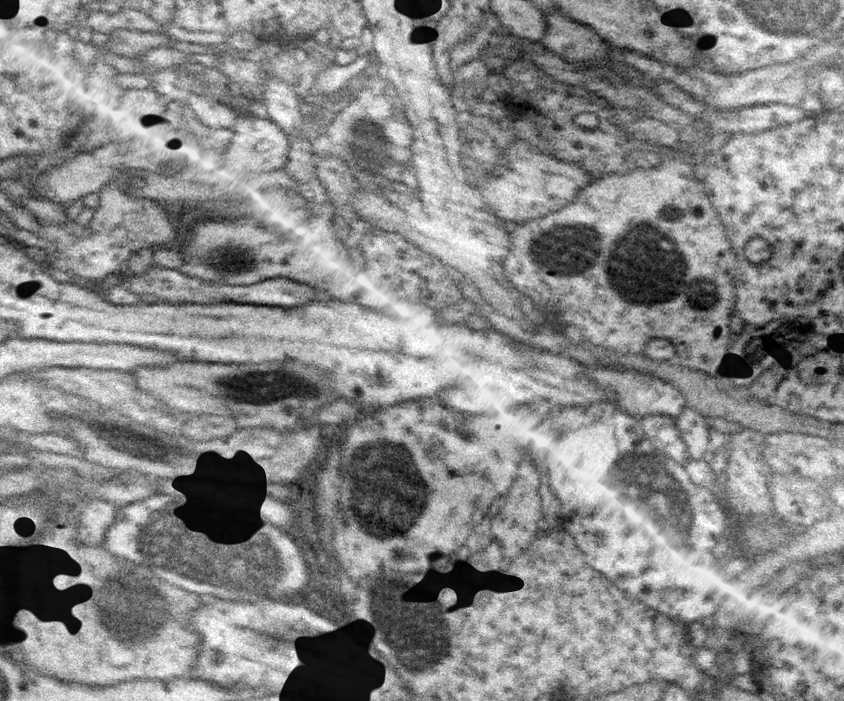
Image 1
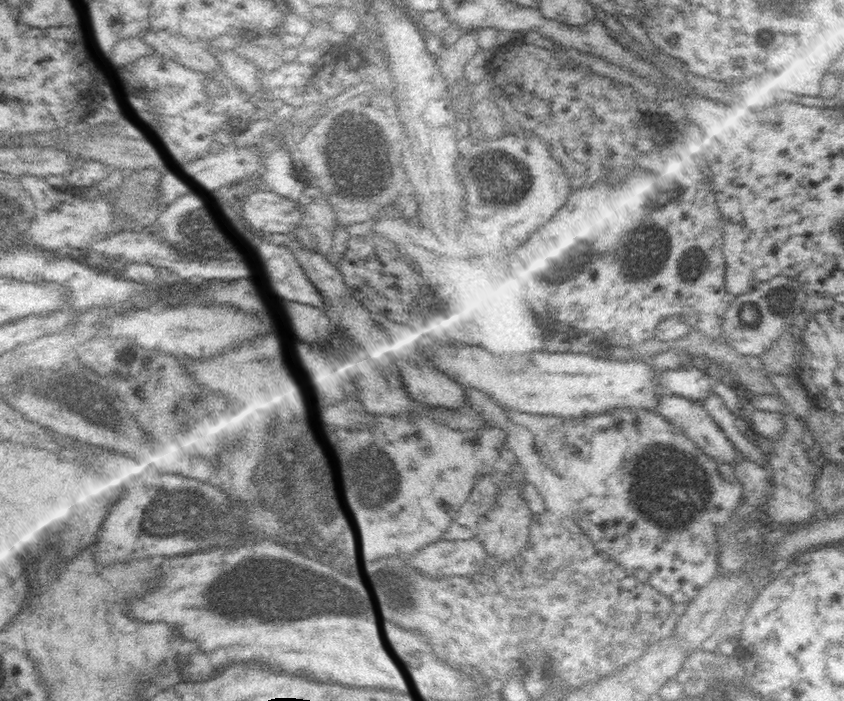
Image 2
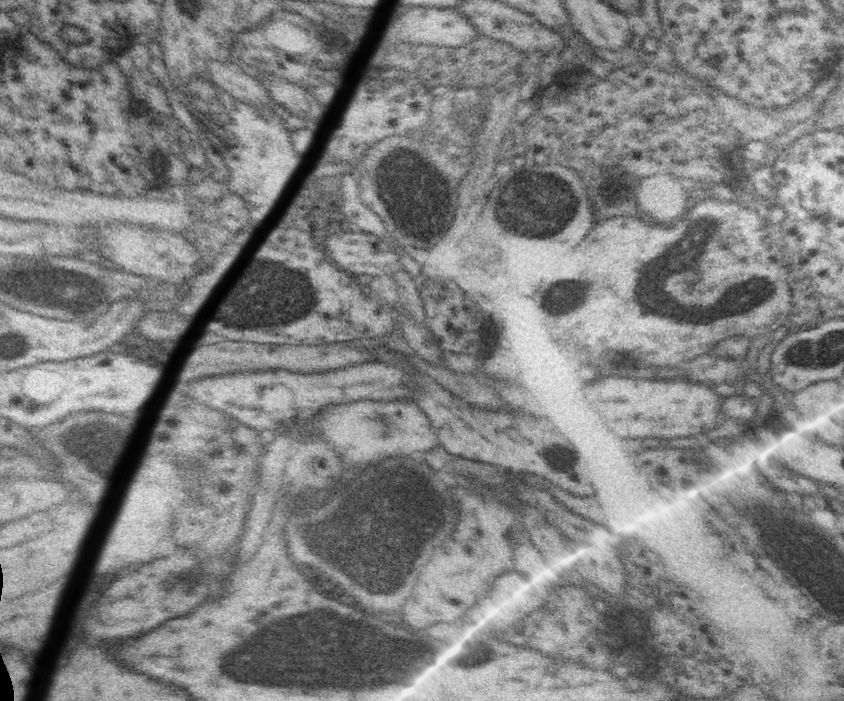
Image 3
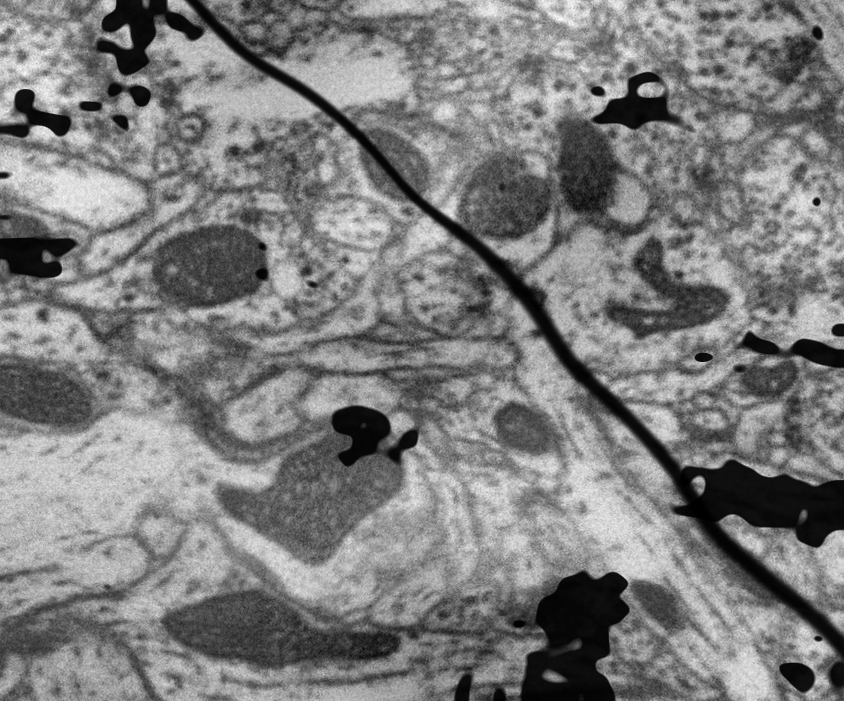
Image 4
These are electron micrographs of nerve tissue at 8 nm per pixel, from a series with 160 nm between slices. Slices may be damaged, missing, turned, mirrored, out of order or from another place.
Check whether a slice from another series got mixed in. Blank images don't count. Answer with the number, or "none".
none

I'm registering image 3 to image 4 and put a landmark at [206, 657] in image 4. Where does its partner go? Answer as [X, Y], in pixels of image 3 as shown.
[277, 685]

